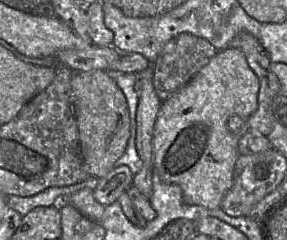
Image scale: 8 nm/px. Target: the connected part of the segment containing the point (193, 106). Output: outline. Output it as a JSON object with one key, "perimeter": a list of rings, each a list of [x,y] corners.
{"perimeter":[[[228,46],[218,50],[187,84],[161,102],[154,126],[154,166],[164,182],[181,187],[185,204],[208,209],[220,208],[233,183],[234,168],[239,156],[238,142],[249,131],[249,118],[258,108],[259,87],[259,79],[244,53]]]}

